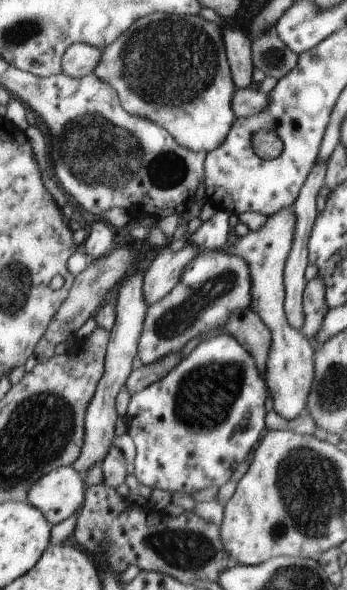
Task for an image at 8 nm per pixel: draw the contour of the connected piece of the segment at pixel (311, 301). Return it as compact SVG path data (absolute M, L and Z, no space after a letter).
M316 276L306 284L303 293L303 308L305 311L304 325L302 325L301 333L306 339L314 342L316 333L320 331L320 325L324 321L324 316L328 311L326 305L326 287L324 281Z

